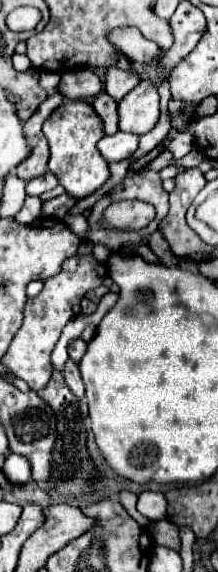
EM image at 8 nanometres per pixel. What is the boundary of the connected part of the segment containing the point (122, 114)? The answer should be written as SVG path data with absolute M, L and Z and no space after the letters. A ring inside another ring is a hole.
M142 80L136 90L126 94L124 100L118 104L118 128L122 132L142 136L156 126L158 116L158 92L152 80Z

